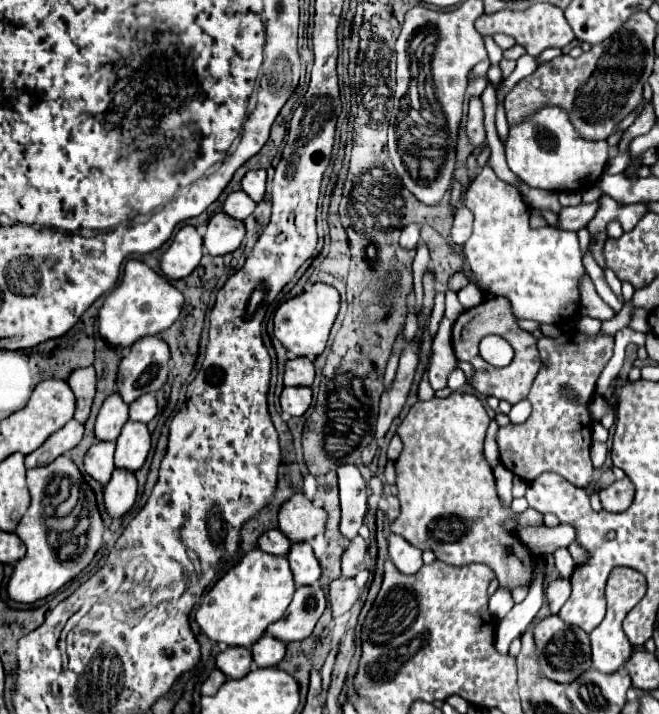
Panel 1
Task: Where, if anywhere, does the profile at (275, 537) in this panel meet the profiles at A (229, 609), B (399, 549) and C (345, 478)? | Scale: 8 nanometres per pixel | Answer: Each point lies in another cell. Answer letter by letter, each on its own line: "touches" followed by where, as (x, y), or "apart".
A: touches (271, 553)
B: apart
C: apart

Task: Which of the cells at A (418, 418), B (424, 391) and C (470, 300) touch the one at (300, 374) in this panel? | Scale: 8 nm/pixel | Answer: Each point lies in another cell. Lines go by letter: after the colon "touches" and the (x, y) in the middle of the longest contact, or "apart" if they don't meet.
A: apart
B: apart
C: apart

